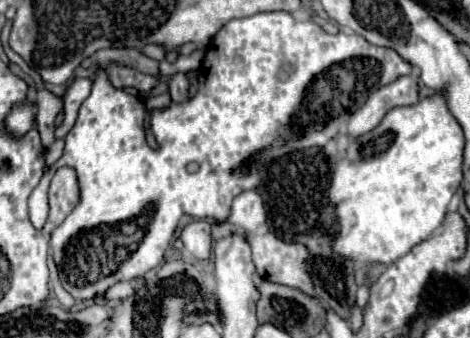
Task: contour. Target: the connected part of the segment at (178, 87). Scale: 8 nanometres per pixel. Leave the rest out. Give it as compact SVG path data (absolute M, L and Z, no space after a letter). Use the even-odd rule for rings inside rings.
M175 77L173 83L171 83L171 99L175 103L181 103L181 101L187 101L189 99L189 81L185 77ZM185 81L185 83L183 83Z

